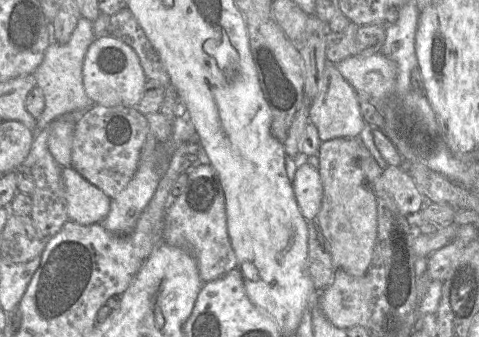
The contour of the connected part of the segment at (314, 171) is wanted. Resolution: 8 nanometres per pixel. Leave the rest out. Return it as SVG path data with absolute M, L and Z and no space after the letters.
M304 162L296 171L292 187L304 218L316 221L324 195L318 168Z

